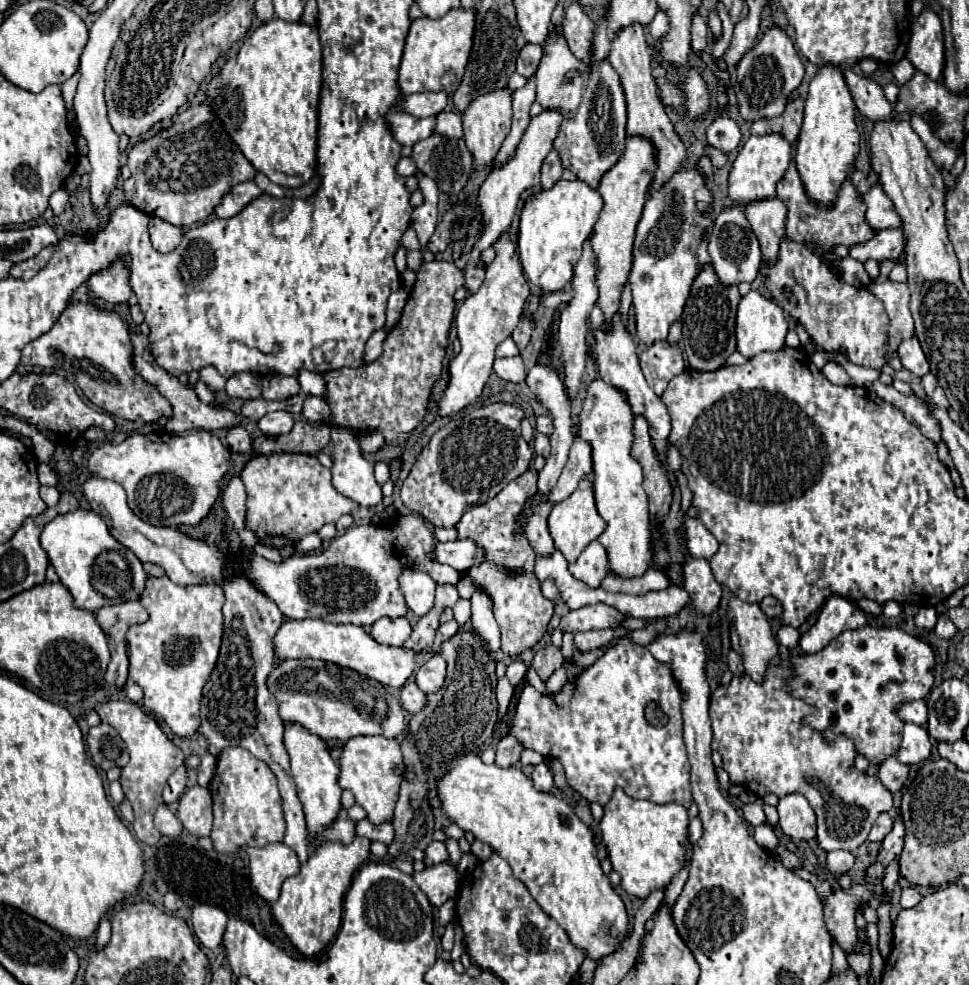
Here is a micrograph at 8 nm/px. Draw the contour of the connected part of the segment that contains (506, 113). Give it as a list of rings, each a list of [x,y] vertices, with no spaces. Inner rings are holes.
[[[500,89],[488,95],[480,95],[470,103],[470,107],[464,111],[464,141],[468,151],[472,153],[476,161],[476,171],[482,171],[484,167],[492,165],[504,139],[510,133],[512,123],[512,95],[508,89]]]

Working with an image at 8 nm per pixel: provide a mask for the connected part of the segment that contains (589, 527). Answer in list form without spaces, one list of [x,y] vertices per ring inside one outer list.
[[[592,473],[586,475],[580,481],[578,489],[570,497],[566,497],[564,501],[554,505],[552,513],[548,515],[548,527],[550,527],[550,535],[554,539],[556,549],[566,557],[568,563],[574,563],[578,559],[578,555],[582,553],[582,549],[590,541],[594,541],[594,539],[598,539],[602,535],[606,523],[604,523],[604,519],[600,519],[600,515],[596,511],[596,503],[594,503],[594,475]]]

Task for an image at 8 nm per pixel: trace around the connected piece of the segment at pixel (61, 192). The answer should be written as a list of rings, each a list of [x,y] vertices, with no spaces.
[[[61,187],[50,197],[50,207],[52,207],[52,211],[54,211],[54,215],[60,215],[65,207],[66,203],[68,203],[69,194],[65,190],[64,187]]]

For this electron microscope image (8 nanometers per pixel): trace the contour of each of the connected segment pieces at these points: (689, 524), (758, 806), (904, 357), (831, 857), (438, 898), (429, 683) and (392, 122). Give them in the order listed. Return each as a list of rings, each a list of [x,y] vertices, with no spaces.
[[[686,517],[686,547],[692,557],[710,559],[718,551],[718,541],[700,519]]]
[[[756,799],[754,803],[748,803],[742,807],[742,817],[746,823],[766,823],[766,815],[762,811],[762,799]]]
[[[910,337],[910,339],[900,343],[898,357],[902,361],[902,367],[908,369],[910,373],[914,373],[916,377],[922,377],[930,371],[928,369],[928,359],[926,359],[926,355],[924,355],[924,351],[922,351],[916,337]]]
[[[830,851],[826,855],[826,869],[836,875],[836,877],[842,877],[850,871],[850,857],[852,857],[852,865],[856,861],[854,855],[850,855],[848,851]]]
[[[440,863],[440,865],[428,867],[422,873],[416,873],[414,881],[428,895],[428,899],[434,907],[440,907],[442,903],[446,903],[448,899],[454,897],[459,888],[458,873],[452,863]]]
[[[436,653],[418,669],[416,685],[428,695],[428,693],[436,693],[438,689],[442,689],[444,683],[446,683],[446,663]]]
[[[392,111],[388,113],[388,125],[394,133],[394,139],[400,145],[416,145],[418,141],[430,137],[436,129],[436,117],[414,117],[408,113],[398,113]]]

